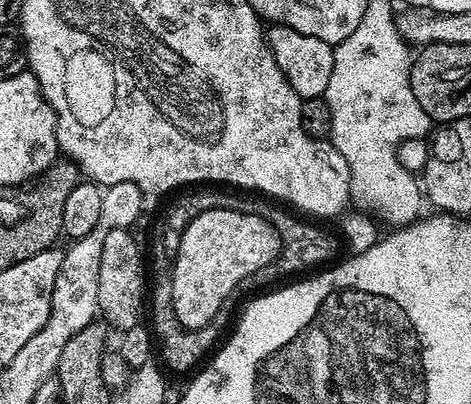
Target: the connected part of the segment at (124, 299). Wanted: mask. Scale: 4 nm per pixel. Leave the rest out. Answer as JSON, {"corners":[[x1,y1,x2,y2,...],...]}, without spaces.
{"corners":[[127,228,110,231,103,243,102,262,99,263,98,304,99,315,105,316,103,319,113,329,125,330,141,323,140,311,146,308,146,252]]}

